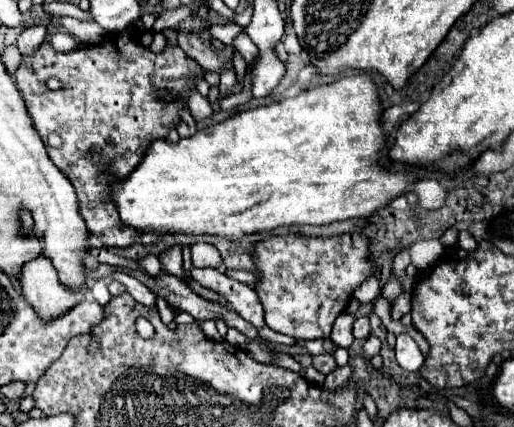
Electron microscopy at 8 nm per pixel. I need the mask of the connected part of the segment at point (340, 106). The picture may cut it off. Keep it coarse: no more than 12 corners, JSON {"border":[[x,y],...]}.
{"border":[[367,75],[153,141],[113,181],[139,233],[243,235],[369,217]]}

